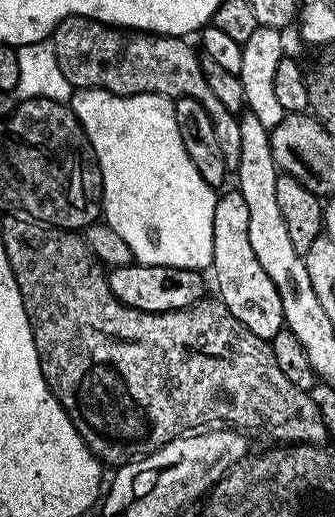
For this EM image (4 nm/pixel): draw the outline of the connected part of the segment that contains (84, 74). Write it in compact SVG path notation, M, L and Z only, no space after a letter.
M68 17L53 28L51 40L55 47L55 59L59 59L59 68L67 83L74 90L79 89L105 89L108 93L114 93L120 97L134 97L144 93L154 93L160 97L176 99L190 97L199 103L211 115L211 123L215 123L215 135L219 139L219 147L223 151L223 159L227 159L227 167L236 170L240 161L240 136L241 122L238 114L227 111L223 102L211 92L211 87L205 78L205 72L201 66L201 57L198 50L193 49L190 43L183 37L164 37L161 33L143 33L132 29L119 29L111 25L105 25L102 21L92 21L89 17Z

